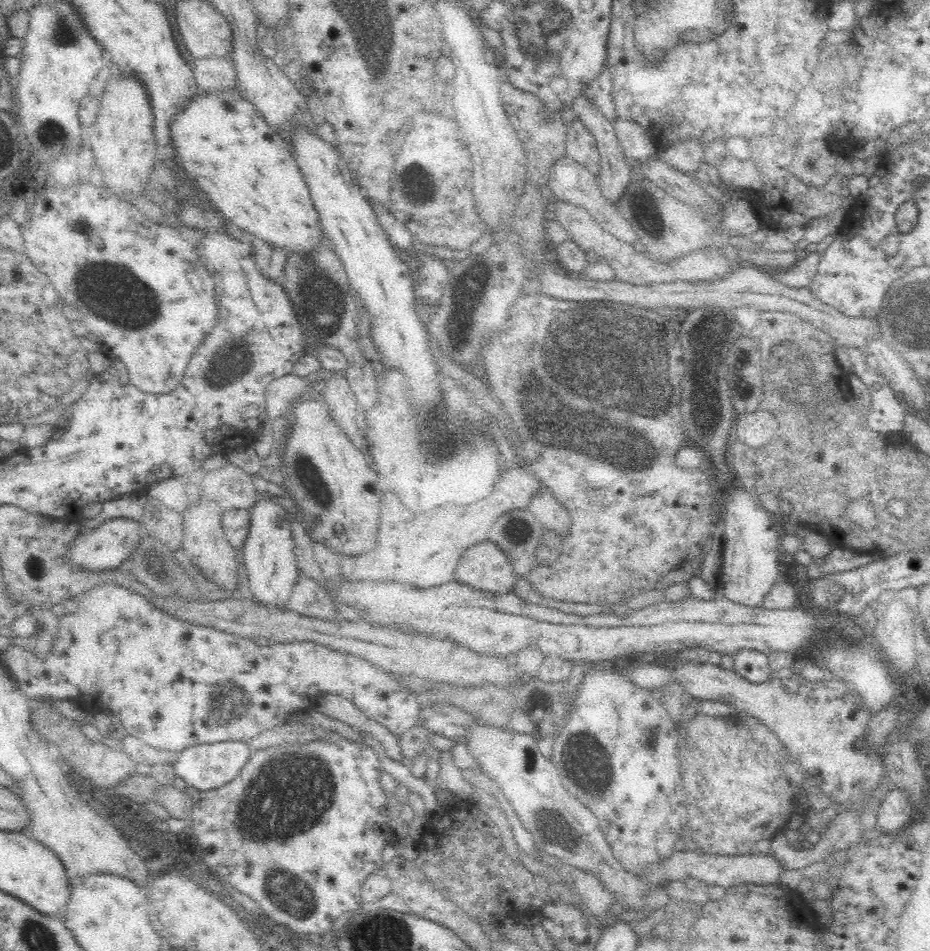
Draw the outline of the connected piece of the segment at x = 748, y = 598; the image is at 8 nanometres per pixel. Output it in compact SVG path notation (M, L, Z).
M728 488L722 495L724 502L723 525L723 562L720 578L719 596L731 600L737 606L758 607L761 606L764 596L770 592L772 586L776 584L779 576L780 548L782 547L782 530L784 527L767 508L754 492L748 493L744 488Z

